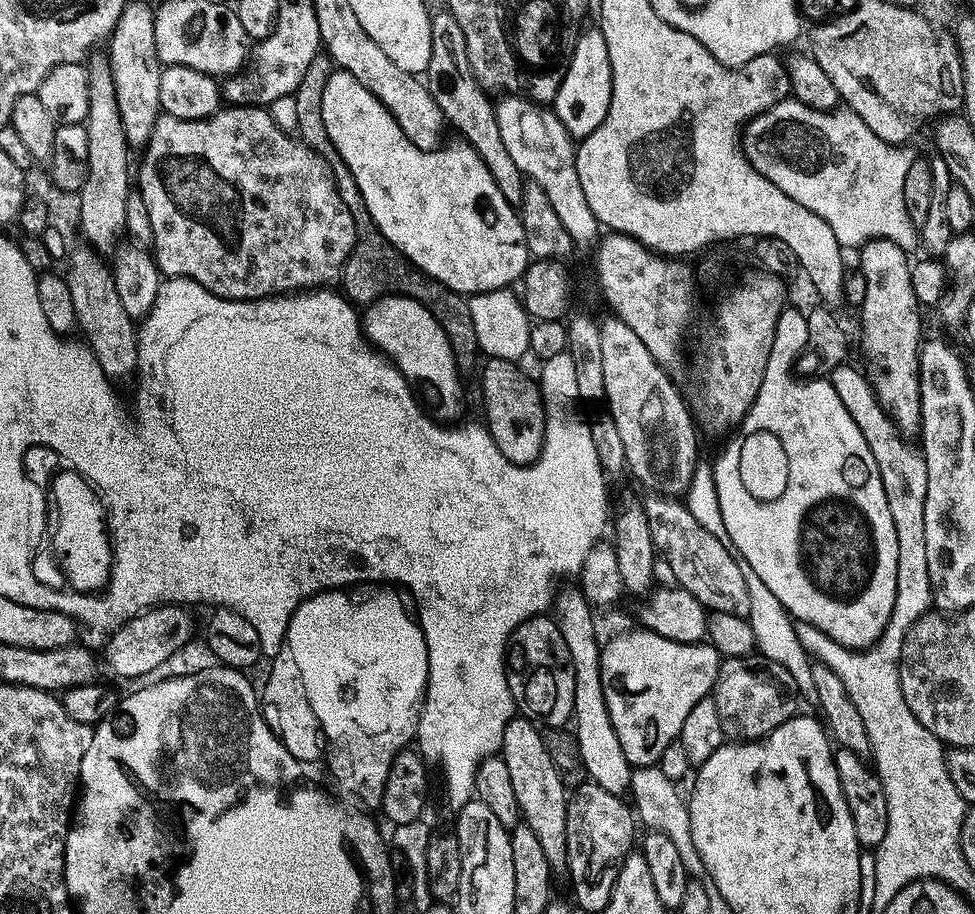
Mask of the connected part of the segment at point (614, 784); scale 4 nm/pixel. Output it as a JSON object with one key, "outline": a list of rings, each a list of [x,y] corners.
{"outline":[[[561,587],[554,596],[554,619],[562,638],[566,638],[566,650],[570,650],[570,658],[574,666],[574,706],[572,707],[572,720],[574,735],[580,751],[580,763],[583,764],[587,777],[595,784],[602,786],[616,795],[625,795],[632,784],[633,767],[622,754],[622,742],[618,742],[618,734],[614,734],[614,726],[610,722],[610,710],[606,710],[606,698],[602,694],[602,674],[600,673],[601,641],[596,641],[596,620],[594,609],[586,602],[586,598],[580,593],[579,587]]]}

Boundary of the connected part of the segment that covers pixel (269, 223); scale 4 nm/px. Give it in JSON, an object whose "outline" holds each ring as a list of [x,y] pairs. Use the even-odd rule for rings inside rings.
{"outline":[[[224,106],[202,120],[183,120],[161,114],[154,122],[152,137],[142,149],[140,160],[140,185],[138,191],[150,214],[154,234],[154,259],[165,277],[181,276],[198,282],[215,296],[227,300],[266,300],[269,296],[283,296],[293,292],[315,290],[341,279],[344,263],[356,244],[356,223],[336,189],[334,178],[326,162],[310,150],[295,135],[283,132],[274,122],[269,109],[264,106]]]}

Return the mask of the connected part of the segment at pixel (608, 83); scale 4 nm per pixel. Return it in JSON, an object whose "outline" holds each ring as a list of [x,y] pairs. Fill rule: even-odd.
{"outline":[[[585,27],[576,37],[576,46],[572,51],[572,60],[564,68],[564,76],[558,86],[558,94],[554,101],[556,117],[566,126],[566,130],[572,135],[573,141],[584,140],[606,118],[612,101],[612,67],[610,66],[610,54],[608,43],[604,33],[599,27]]]}

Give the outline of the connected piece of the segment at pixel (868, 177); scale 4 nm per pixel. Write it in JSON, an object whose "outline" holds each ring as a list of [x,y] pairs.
{"outline":[[[795,98],[780,100],[773,108],[767,108],[765,112],[758,114],[744,125],[742,147],[750,166],[754,166],[754,170],[758,170],[758,174],[762,174],[770,182],[774,182],[774,186],[778,186],[778,190],[782,190],[782,194],[794,198],[794,202],[806,206],[806,210],[814,210],[814,214],[818,214],[818,218],[822,218],[822,222],[826,222],[826,226],[830,226],[830,230],[834,230],[834,238],[838,238],[841,249],[853,248],[853,250],[859,250],[869,240],[889,240],[905,250],[912,250],[912,247],[917,247],[918,228],[917,225],[912,223],[910,214],[906,214],[906,202],[902,198],[902,186],[906,182],[906,170],[910,170],[912,165],[913,153],[908,153],[907,147],[882,142],[882,138],[878,138],[878,134],[874,134],[874,130],[870,130],[870,126],[866,126],[866,122],[862,122],[862,118],[858,118],[858,114],[849,112],[847,107],[840,106],[833,111],[824,111],[812,109],[810,105],[804,105]]]}

